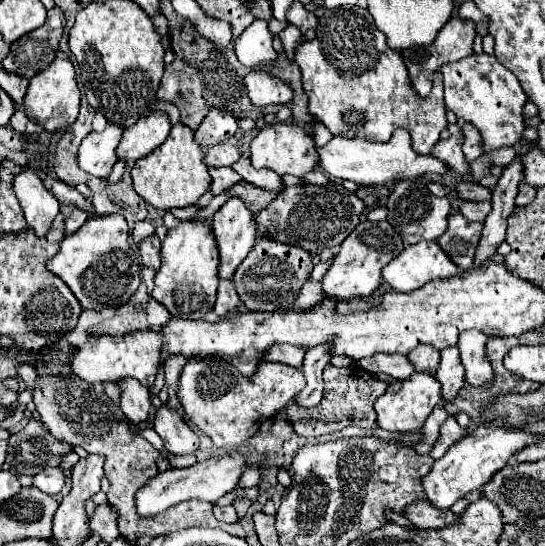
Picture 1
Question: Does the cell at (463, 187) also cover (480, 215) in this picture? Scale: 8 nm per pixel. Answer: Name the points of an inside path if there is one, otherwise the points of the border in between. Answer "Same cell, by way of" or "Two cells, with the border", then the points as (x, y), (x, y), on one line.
Two cells, with the border (459, 198), (466, 201), (491, 201)

